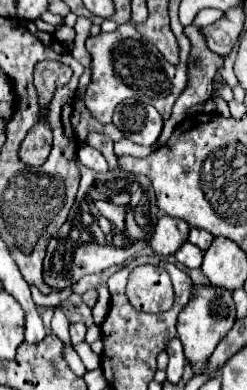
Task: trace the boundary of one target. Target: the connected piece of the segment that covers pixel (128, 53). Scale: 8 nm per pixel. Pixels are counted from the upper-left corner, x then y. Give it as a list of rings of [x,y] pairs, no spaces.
[[[132,22],[118,26],[110,34],[100,32],[98,36],[90,36],[86,40],[86,50],[92,58],[90,62],[92,80],[88,84],[84,102],[90,114],[102,124],[112,122],[112,112],[116,104],[120,104],[126,98],[152,102],[152,106],[166,120],[172,112],[174,102],[188,86],[188,64],[184,62],[178,68],[172,68],[172,64],[168,64],[164,56],[160,56],[158,48],[138,34]]]

